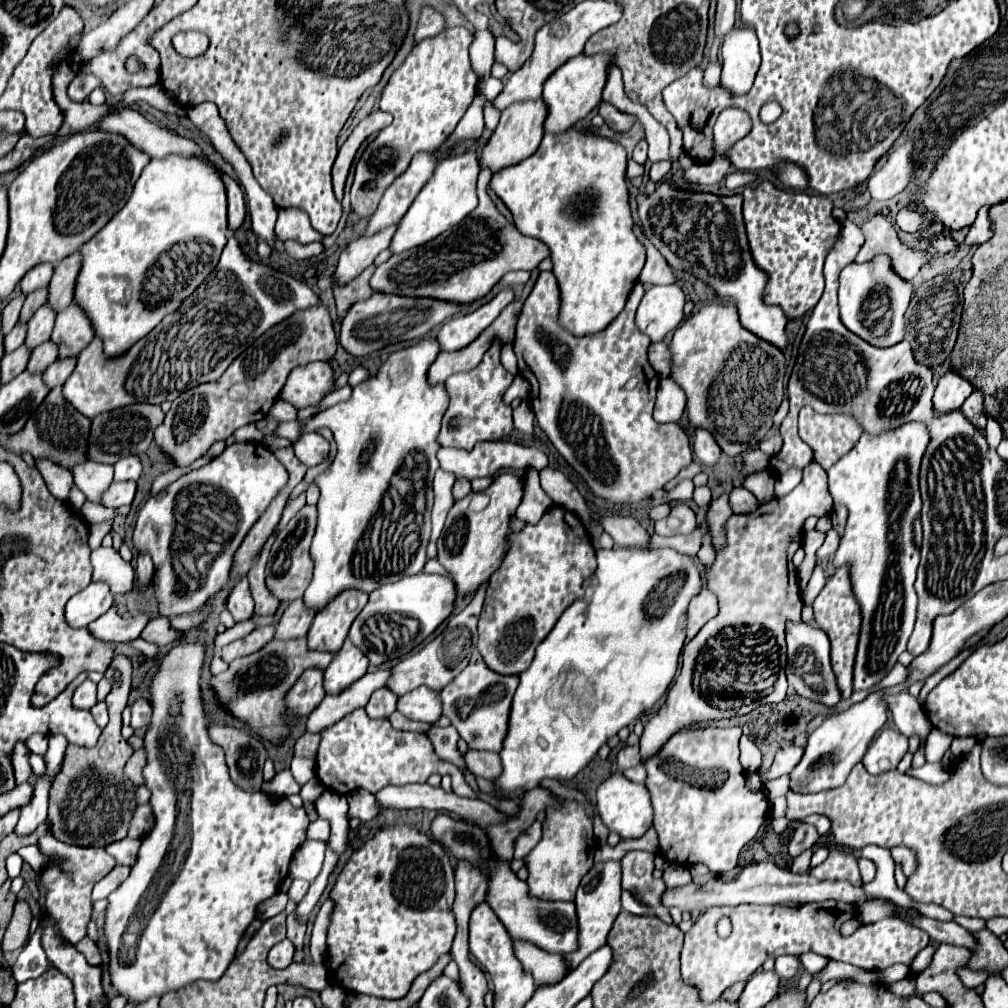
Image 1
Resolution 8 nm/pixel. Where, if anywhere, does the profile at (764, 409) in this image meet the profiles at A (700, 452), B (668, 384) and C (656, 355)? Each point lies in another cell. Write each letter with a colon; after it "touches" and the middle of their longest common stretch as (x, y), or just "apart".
A: touches (711, 435)
B: touches (680, 388)
C: touches (670, 359)

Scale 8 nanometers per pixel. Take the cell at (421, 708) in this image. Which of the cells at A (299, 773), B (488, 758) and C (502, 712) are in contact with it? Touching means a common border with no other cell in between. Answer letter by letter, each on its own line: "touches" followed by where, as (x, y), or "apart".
A: apart
B: apart
C: touches (441, 702)

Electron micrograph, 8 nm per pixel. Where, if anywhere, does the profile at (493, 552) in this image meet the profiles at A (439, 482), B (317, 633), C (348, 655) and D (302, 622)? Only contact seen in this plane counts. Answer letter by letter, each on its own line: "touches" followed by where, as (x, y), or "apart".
A: touches (445, 520)
B: apart
C: apart
D: apart

